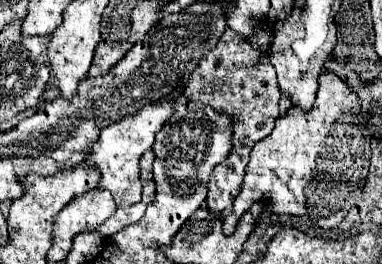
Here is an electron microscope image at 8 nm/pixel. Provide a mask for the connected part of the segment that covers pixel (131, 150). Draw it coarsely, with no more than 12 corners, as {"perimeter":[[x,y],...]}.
{"perimeter":[[172,97],[104,127],[88,155],[118,207],[140,201],[138,161]]}

